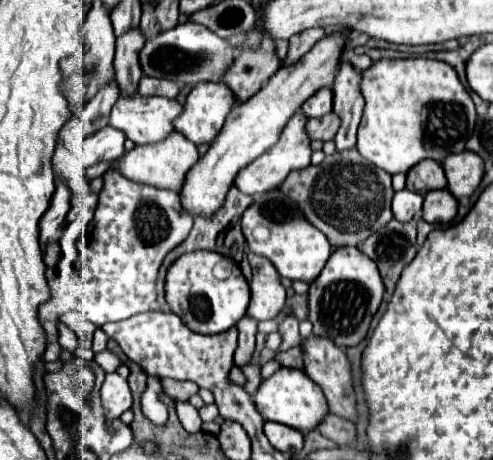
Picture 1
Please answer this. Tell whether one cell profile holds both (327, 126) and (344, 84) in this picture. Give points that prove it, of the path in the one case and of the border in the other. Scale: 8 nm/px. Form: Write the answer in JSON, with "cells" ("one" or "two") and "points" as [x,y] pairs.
{"cells":"two","points":[[333,111],[340,118],[340,126],[333,140]]}

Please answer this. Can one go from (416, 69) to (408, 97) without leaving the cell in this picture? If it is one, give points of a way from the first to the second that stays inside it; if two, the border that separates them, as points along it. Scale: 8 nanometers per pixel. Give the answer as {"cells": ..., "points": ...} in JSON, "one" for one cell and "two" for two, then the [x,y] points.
{"cells":"one","points":[[408,83]]}

